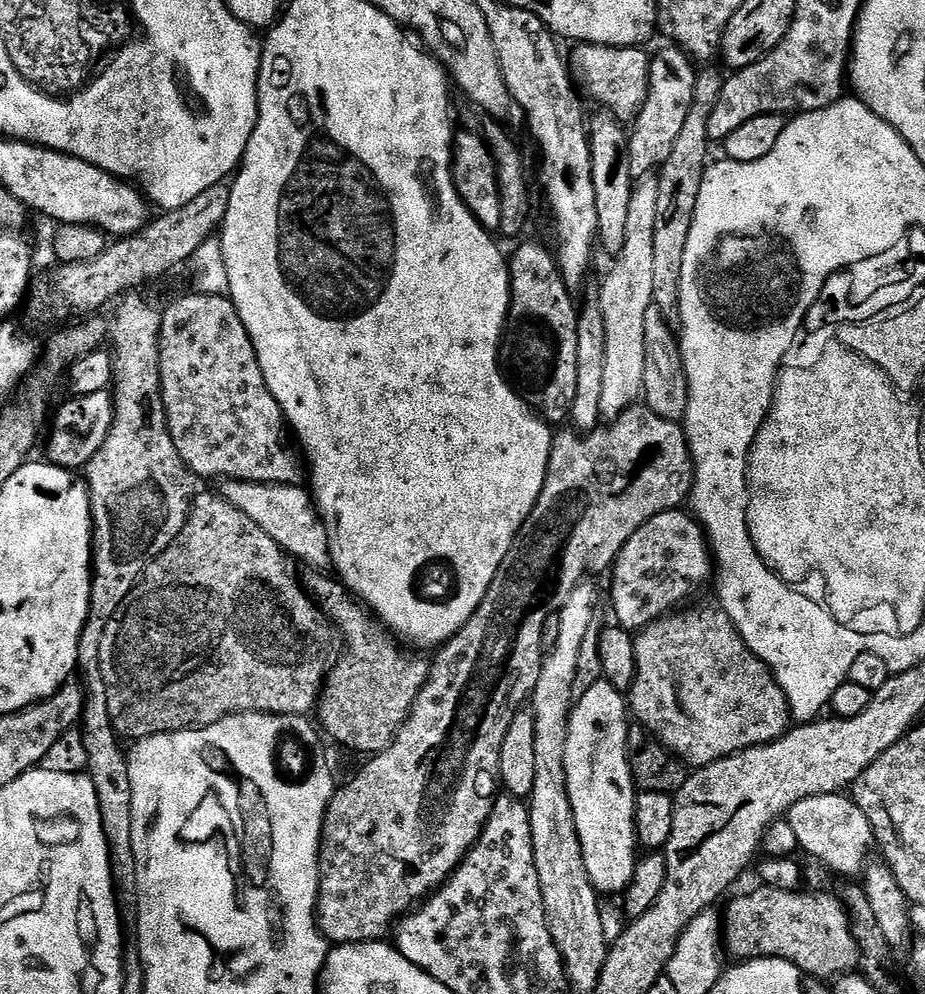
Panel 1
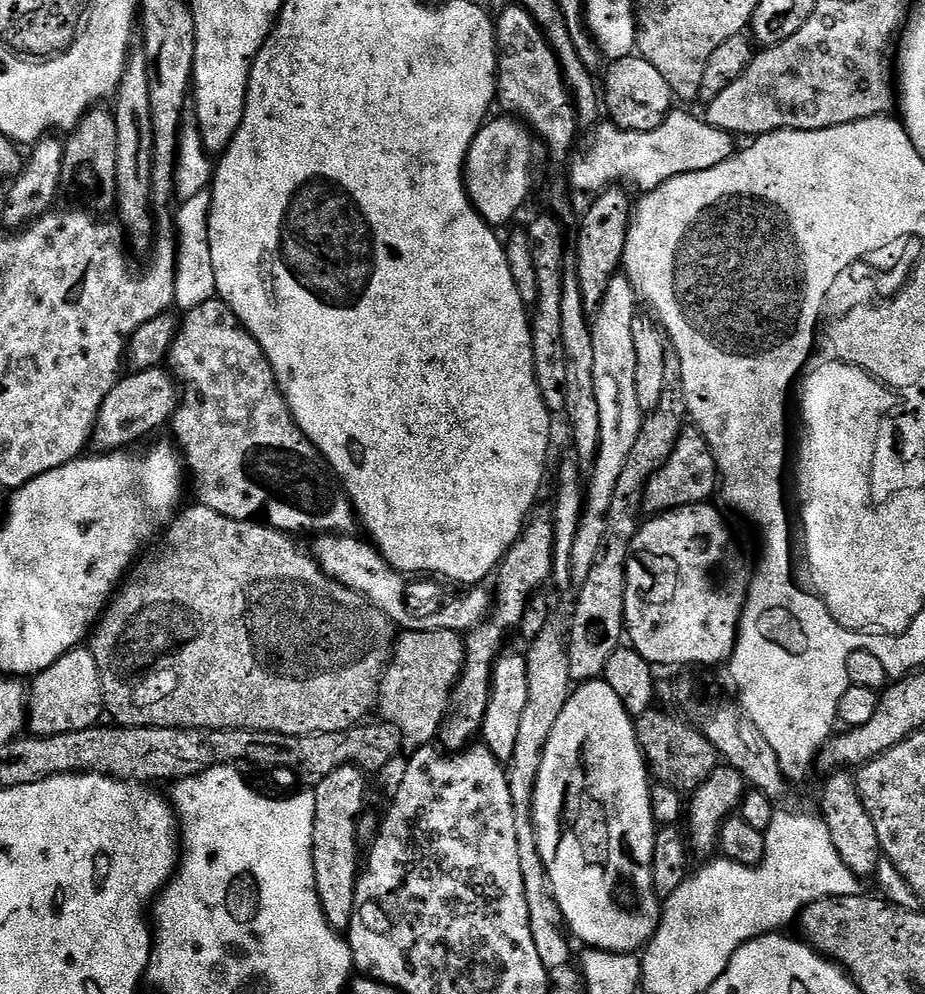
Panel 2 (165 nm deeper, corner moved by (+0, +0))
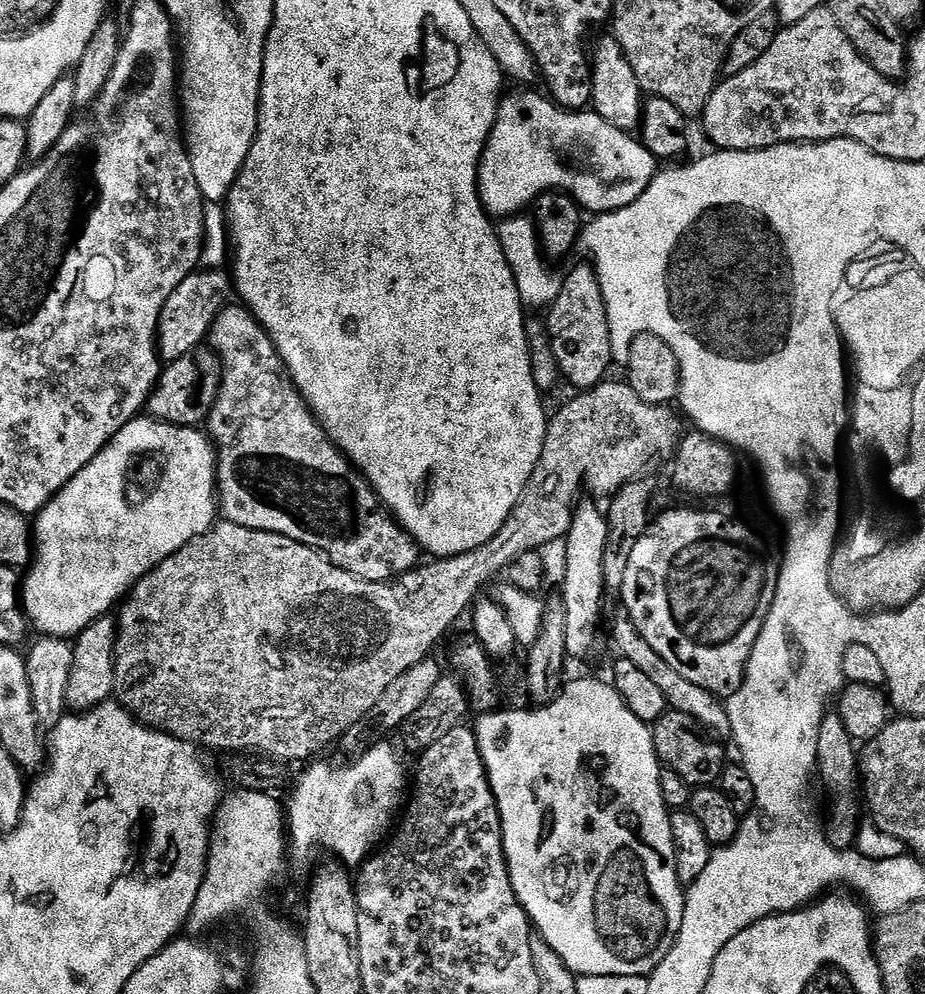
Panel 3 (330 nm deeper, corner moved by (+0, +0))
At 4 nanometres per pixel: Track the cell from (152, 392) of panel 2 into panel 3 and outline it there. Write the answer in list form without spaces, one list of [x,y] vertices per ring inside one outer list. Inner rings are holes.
[[[201,346],[195,352],[171,361],[161,371],[160,381],[152,390],[146,405],[151,419],[163,420],[165,424],[177,424],[179,428],[194,428],[207,421],[210,410],[220,393],[220,383],[224,377],[224,367],[218,354],[211,347]]]

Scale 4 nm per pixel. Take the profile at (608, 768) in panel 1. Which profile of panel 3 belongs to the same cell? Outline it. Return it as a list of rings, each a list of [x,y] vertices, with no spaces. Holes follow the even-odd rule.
[[[572,680],[561,687],[560,695],[552,701],[551,704],[543,706],[531,706],[532,708],[516,708],[513,712],[500,712],[501,710],[493,710],[479,717],[480,721],[474,724],[476,741],[478,742],[478,750],[482,754],[482,762],[486,766],[486,774],[488,781],[492,787],[492,793],[496,799],[496,805],[500,811],[500,821],[502,822],[502,834],[504,835],[504,857],[508,863],[508,873],[510,874],[510,882],[514,886],[514,894],[518,898],[518,902],[524,908],[524,912],[528,915],[528,919],[539,936],[553,948],[562,958],[564,965],[575,972],[577,977],[581,976],[648,976],[658,966],[658,962],[662,962],[662,958],[666,958],[666,954],[670,950],[670,946],[674,946],[674,942],[678,938],[678,930],[682,926],[682,914],[684,913],[684,893],[678,874],[676,873],[676,859],[674,858],[674,838],[670,830],[670,809],[664,804],[662,798],[662,790],[660,789],[660,770],[661,762],[656,756],[654,750],[654,742],[652,741],[652,730],[649,725],[644,724],[638,719],[631,710],[626,706],[626,702],[622,702],[622,698],[612,687],[611,683],[600,680]]]

